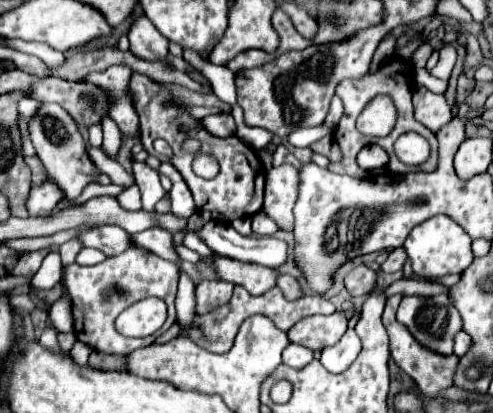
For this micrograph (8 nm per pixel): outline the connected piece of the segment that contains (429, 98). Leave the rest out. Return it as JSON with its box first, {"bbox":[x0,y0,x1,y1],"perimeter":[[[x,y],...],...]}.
{"bbox":[413,87,451,133],"perimeter":[[[425,87],[413,89],[413,105],[417,111],[417,121],[429,127],[433,133],[437,133],[441,125],[451,121],[451,107],[447,105],[445,97],[435,95]]]}

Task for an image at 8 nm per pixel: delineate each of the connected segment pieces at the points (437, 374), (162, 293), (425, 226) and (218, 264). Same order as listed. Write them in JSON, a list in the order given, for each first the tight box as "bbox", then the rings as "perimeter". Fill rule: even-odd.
[{"bbox":[383,295,457,397],"perimeter":[[[393,295],[387,299],[387,305],[385,305],[385,313],[383,313],[383,323],[387,327],[387,333],[389,333],[389,341],[391,341],[391,357],[393,361],[397,363],[397,367],[401,371],[405,371],[415,383],[417,387],[433,397],[437,395],[437,391],[443,391],[447,387],[451,387],[451,381],[453,381],[453,371],[455,371],[455,365],[457,365],[457,357],[455,355],[441,355],[441,353],[435,353],[427,347],[423,347],[421,343],[417,343],[417,339],[407,331],[407,327],[403,327],[397,319],[395,319],[395,307],[401,303],[403,295]]]},{"bbox":[65,249,179,355],"perimeter":[[[127,249],[125,253],[113,257],[113,259],[105,259],[99,265],[93,267],[81,267],[77,263],[65,267],[65,285],[73,303],[73,315],[81,317],[79,311],[83,311],[83,325],[79,327],[79,331],[75,333],[77,339],[85,345],[91,345],[95,351],[103,351],[103,353],[121,353],[127,355],[139,347],[147,347],[153,343],[153,339],[157,339],[161,333],[165,333],[175,321],[175,291],[177,291],[177,281],[179,281],[179,269],[173,261],[161,259],[151,251],[145,249]],[[105,293],[111,293],[107,299],[103,299]],[[145,297],[161,297],[167,303],[169,309],[169,317],[165,321],[165,325],[151,337],[143,337],[143,339],[127,339],[123,335],[119,335],[115,331],[115,319],[121,313],[121,305],[125,305],[125,301],[137,301],[137,299],[145,299]]]},{"bbox":[403,215,473,279],"perimeter":[[[445,215],[431,217],[429,221],[415,227],[409,233],[409,237],[405,239],[403,247],[411,259],[413,273],[419,277],[427,277],[427,279],[429,277],[443,277],[449,273],[463,273],[465,267],[473,261],[469,235],[465,235],[465,231],[453,219],[447,219]]]},{"bbox":[209,257,281,295],"perimeter":[[[211,257],[209,265],[213,267],[215,275],[223,281],[229,281],[233,285],[245,287],[251,295],[261,295],[275,287],[277,277],[281,275],[279,269],[263,267],[263,265],[251,265],[251,263],[239,263],[235,259],[227,257]]]}]

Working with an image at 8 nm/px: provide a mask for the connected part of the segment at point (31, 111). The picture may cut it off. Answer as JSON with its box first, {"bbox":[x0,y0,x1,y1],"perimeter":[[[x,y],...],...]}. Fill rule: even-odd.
{"bbox":[17,99,39,119],"perimeter":[[[21,99],[19,103],[17,103],[17,111],[19,111],[19,115],[21,117],[25,117],[25,119],[29,119],[31,115],[35,115],[35,111],[39,109],[39,103],[35,101],[35,99]]]}

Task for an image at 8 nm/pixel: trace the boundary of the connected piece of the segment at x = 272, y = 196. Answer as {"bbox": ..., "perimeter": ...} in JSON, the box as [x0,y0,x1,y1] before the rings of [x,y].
{"bbox":[263,163,299,231],"perimeter":[[[283,163],[267,171],[263,211],[277,221],[279,229],[285,231],[293,229],[293,205],[299,185],[297,179],[299,171],[289,163]]]}

